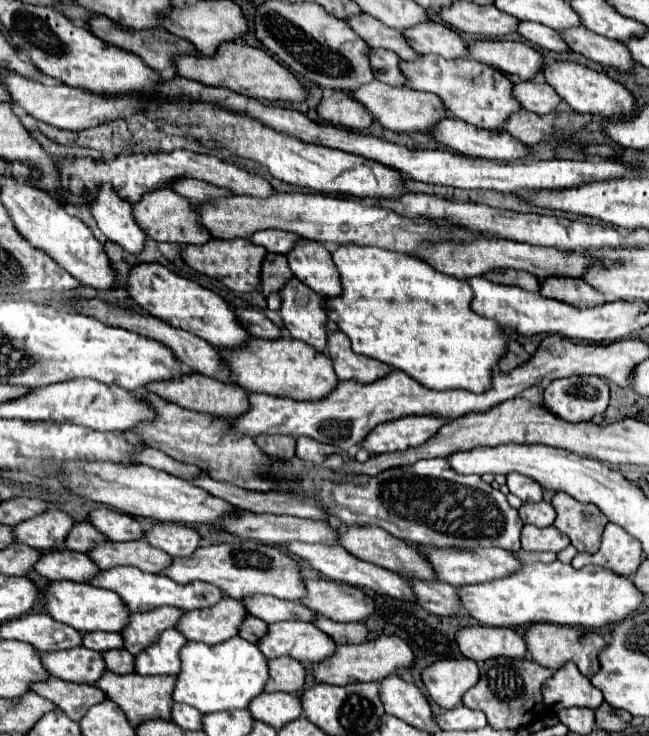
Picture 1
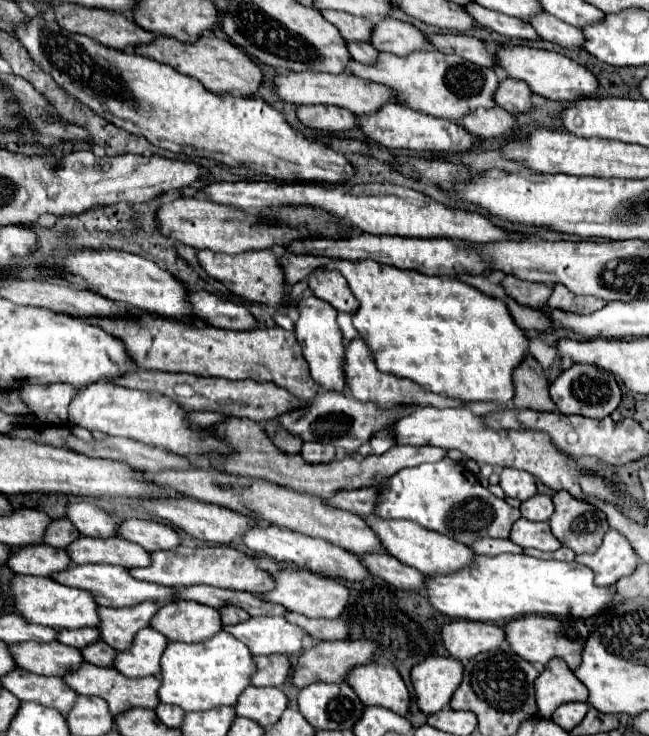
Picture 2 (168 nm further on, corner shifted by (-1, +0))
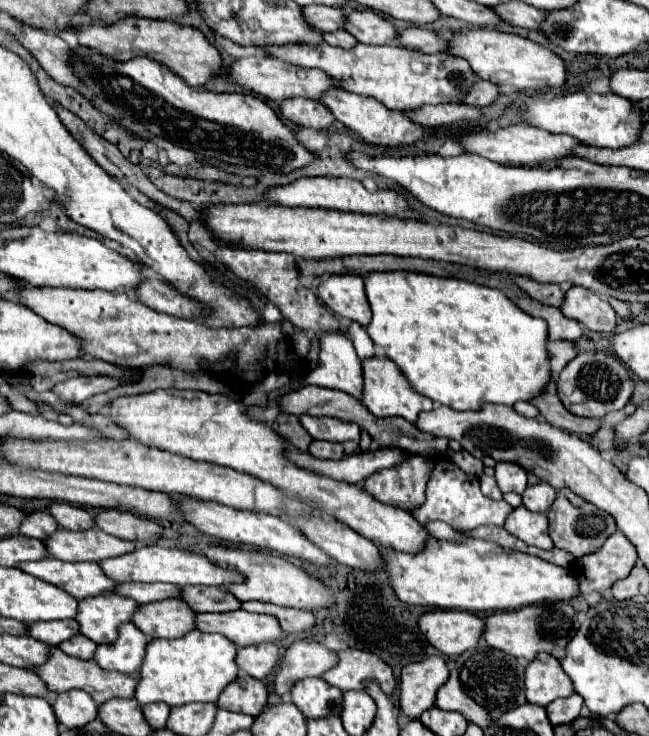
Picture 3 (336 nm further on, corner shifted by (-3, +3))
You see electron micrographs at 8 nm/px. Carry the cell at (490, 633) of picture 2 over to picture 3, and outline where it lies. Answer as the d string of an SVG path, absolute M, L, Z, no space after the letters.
M428 611L418 619L420 631L440 653L452 657L476 647L484 631L484 621L468 611Z

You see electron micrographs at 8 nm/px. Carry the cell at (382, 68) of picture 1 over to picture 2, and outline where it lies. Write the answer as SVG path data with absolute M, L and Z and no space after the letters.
M348 42L348 48L350 48L352 58L362 64L374 64L380 56L380 52L368 42Z

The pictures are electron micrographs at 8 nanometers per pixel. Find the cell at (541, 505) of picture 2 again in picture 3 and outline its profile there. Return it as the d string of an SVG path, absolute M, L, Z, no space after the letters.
M538 483L528 487L524 493L524 507L536 513L546 513L556 499L556 491L548 483Z

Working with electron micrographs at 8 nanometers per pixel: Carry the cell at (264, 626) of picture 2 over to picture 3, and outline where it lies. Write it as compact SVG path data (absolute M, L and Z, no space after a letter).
M244 609L228 613L196 613L194 627L204 633L220 633L230 639L236 647L250 643L276 641L282 631L272 615L248 613Z

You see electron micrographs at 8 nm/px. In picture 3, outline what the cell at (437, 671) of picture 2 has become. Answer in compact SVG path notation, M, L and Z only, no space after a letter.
M434 655L420 663L408 663L400 671L400 711L408 719L418 719L436 701L436 691L448 679L448 667Z

